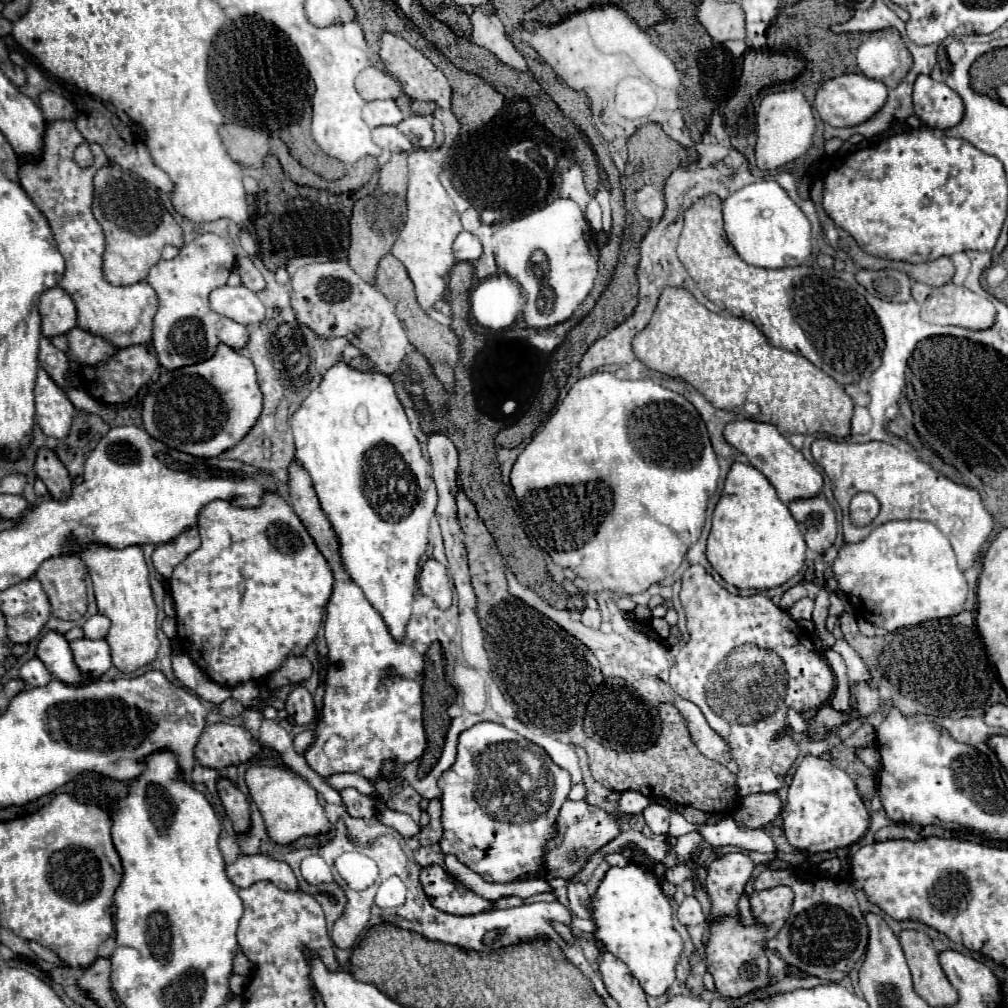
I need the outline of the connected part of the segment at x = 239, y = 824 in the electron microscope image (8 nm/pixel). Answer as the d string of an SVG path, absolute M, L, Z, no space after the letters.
M223 777L219 797L225 807L227 817L233 823L233 829L247 831L249 829L249 803L247 803L247 797L241 793L241 789L233 781Z

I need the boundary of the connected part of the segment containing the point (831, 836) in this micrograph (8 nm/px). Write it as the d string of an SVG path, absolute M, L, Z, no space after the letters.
M807 755L789 785L789 797L783 807L783 831L795 849L825 853L857 843L869 827L869 811L863 805L853 779L839 767L821 757Z

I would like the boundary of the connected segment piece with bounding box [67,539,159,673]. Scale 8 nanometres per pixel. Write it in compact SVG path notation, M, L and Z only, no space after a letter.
M67 539L67 545L73 555L83 559L95 587L99 613L107 615L111 621L111 629L105 641L111 647L113 665L123 673L133 673L149 665L159 651L157 605L153 601L149 585L149 569L141 547L131 545L125 549L113 549L109 545L101 545L95 541L81 547L73 539Z

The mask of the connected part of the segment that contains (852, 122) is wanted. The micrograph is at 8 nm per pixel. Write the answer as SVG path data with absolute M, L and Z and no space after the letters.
M841 75L825 81L815 95L815 109L819 117L831 127L855 127L877 113L887 99L887 87L881 81L865 75Z

